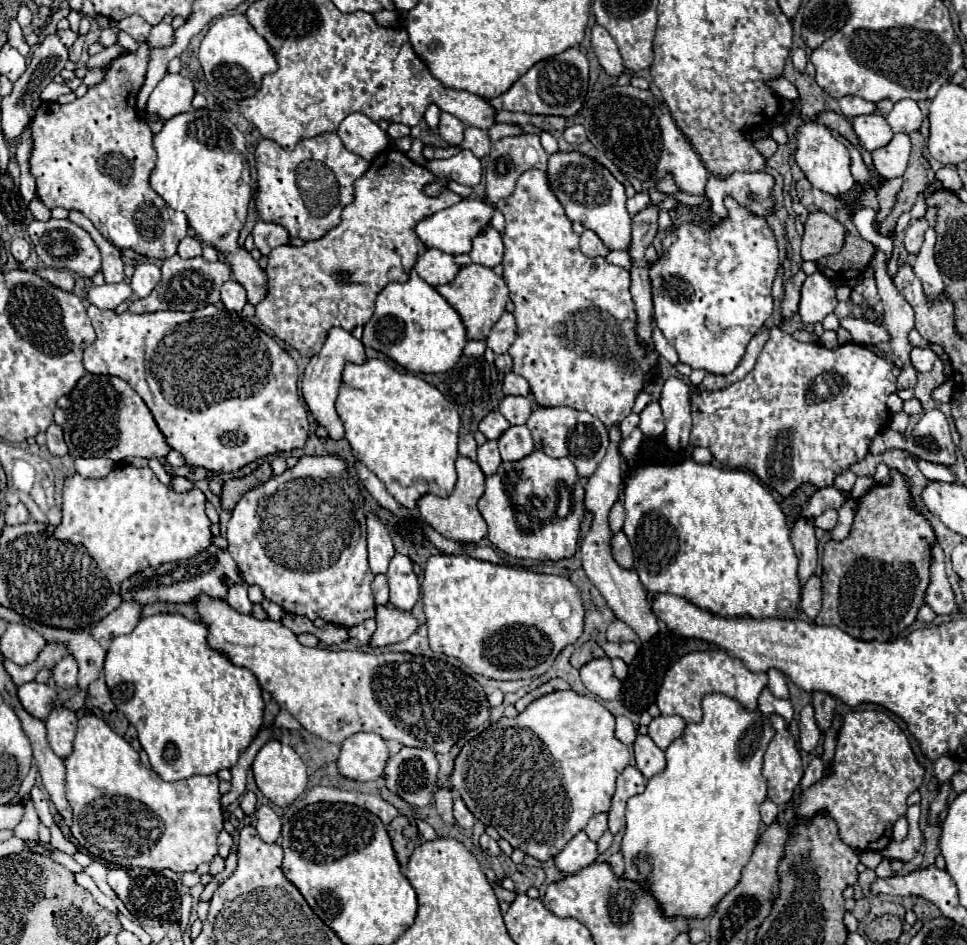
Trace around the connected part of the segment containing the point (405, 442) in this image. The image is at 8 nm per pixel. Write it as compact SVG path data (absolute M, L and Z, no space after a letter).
M367 360L363 364L347 364L343 370L343 384L335 402L339 420L345 426L345 438L359 462L363 462L387 488L387 492L405 508L415 510L417 502L425 494L449 496L455 488L455 460L457 436L461 418L455 406L431 384L415 374L401 374L383 360Z

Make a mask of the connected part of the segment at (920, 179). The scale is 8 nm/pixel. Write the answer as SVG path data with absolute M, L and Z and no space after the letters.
M911 132L909 134L911 142L913 142L913 148L911 148L911 160L909 160L909 166L903 174L903 186L897 194L897 200L895 200L895 206L891 210L891 214L879 224L879 234L889 234L895 224L897 224L897 218L911 210L913 204L915 204L915 198L919 192L923 192L933 180L935 180L935 172L931 170L929 162L925 160L923 156L923 146L925 146L925 140L921 136L921 132Z

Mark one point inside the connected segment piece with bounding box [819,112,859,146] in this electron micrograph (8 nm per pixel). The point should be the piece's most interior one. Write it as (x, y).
(833, 121)

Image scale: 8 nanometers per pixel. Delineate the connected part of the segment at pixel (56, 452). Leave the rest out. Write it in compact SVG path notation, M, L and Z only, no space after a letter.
M51 424L47 428L47 448L53 456L65 456L67 454L67 444L63 442L63 430L57 424Z

